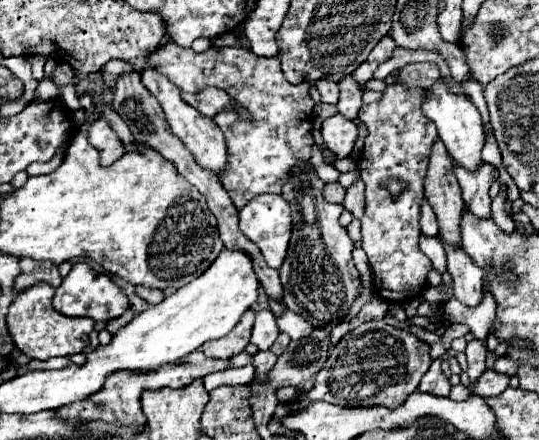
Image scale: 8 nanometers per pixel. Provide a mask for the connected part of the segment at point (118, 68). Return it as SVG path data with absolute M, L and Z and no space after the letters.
M113 59L112 61L109 61L101 69L101 73L116 75L122 75L122 73L128 73L128 71L132 71L132 65L119 59Z

